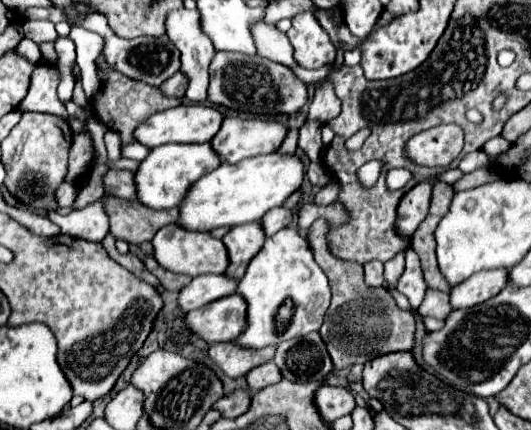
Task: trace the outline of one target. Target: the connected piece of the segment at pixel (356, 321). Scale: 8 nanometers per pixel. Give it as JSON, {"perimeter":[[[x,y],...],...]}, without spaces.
{"perimeter":[[[325,219],[313,221],[307,229],[307,241],[317,265],[325,271],[333,293],[331,307],[325,313],[321,325],[321,337],[333,359],[335,369],[347,369],[353,365],[365,365],[367,361],[393,351],[409,351],[415,339],[415,317],[407,309],[399,309],[395,299],[385,287],[367,287],[363,267],[351,261],[341,261],[327,251],[327,223]]]}

